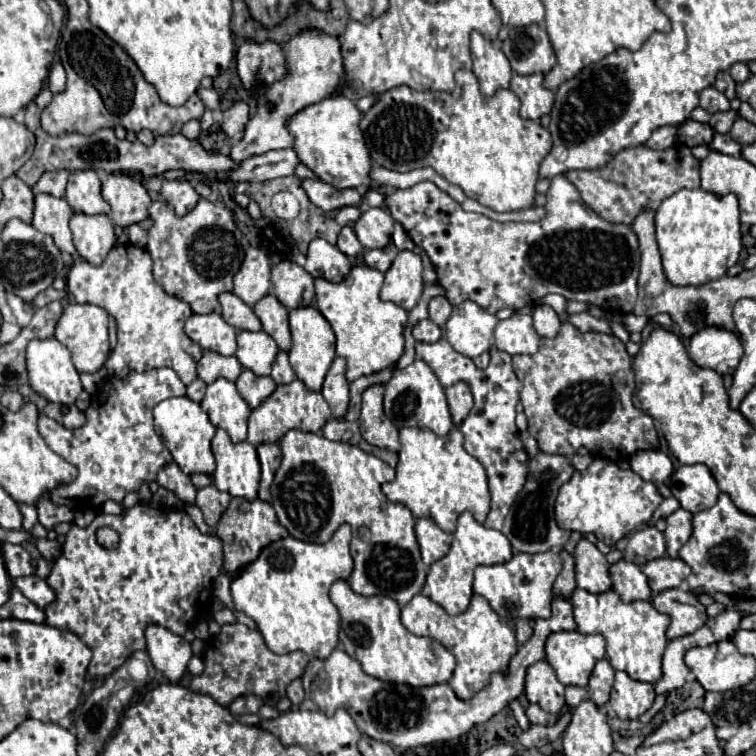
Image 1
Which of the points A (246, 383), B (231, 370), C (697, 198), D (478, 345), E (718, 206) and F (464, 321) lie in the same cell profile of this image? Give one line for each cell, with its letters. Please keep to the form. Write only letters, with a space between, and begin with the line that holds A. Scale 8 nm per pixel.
A
B
C E
D F

